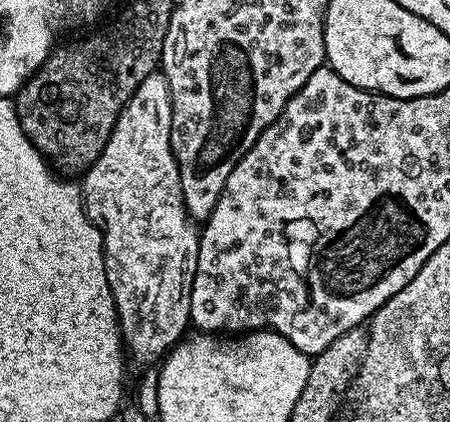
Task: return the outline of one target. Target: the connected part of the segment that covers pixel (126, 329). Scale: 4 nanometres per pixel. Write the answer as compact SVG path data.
M157 70L145 78L134 90L130 102L120 112L120 117L116 119L114 130L106 142L92 167L82 176L82 195L84 198L84 210L88 214L88 219L95 222L101 235L104 236L104 265L106 266L106 282L110 282L110 294L114 296L114 306L116 307L116 317L120 323L120 339L124 342L127 355L132 356L140 364L148 364L152 359L159 359L167 353L190 328L190 290L194 282L194 274L198 266L198 246L200 245L200 232L197 225L193 223L187 212L184 211L184 195L182 194L182 182L178 174L176 156L172 153L172 95L168 79L163 71Z

